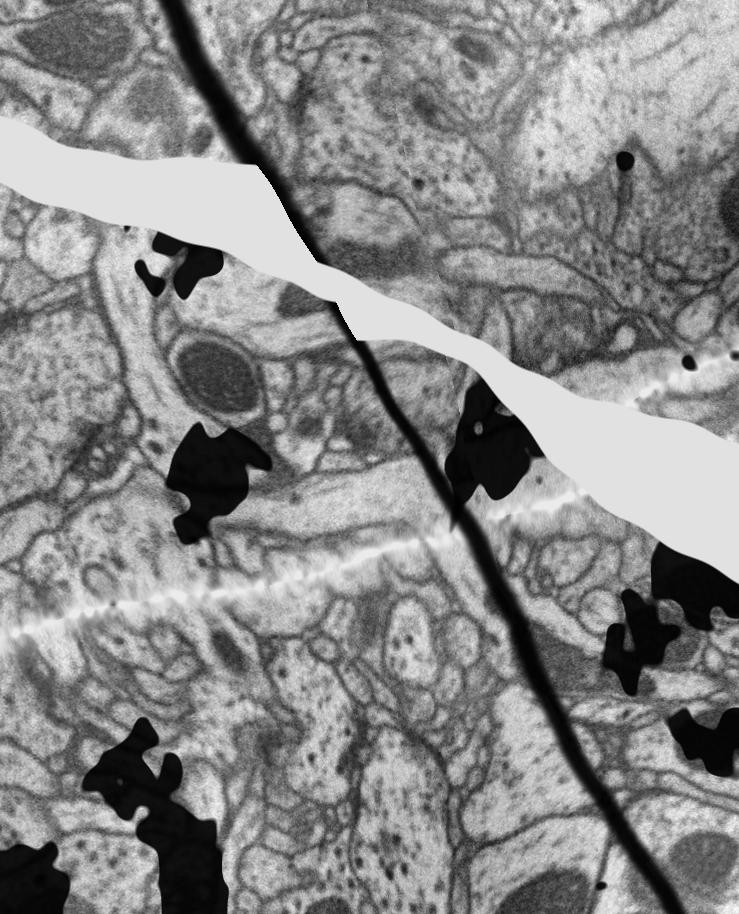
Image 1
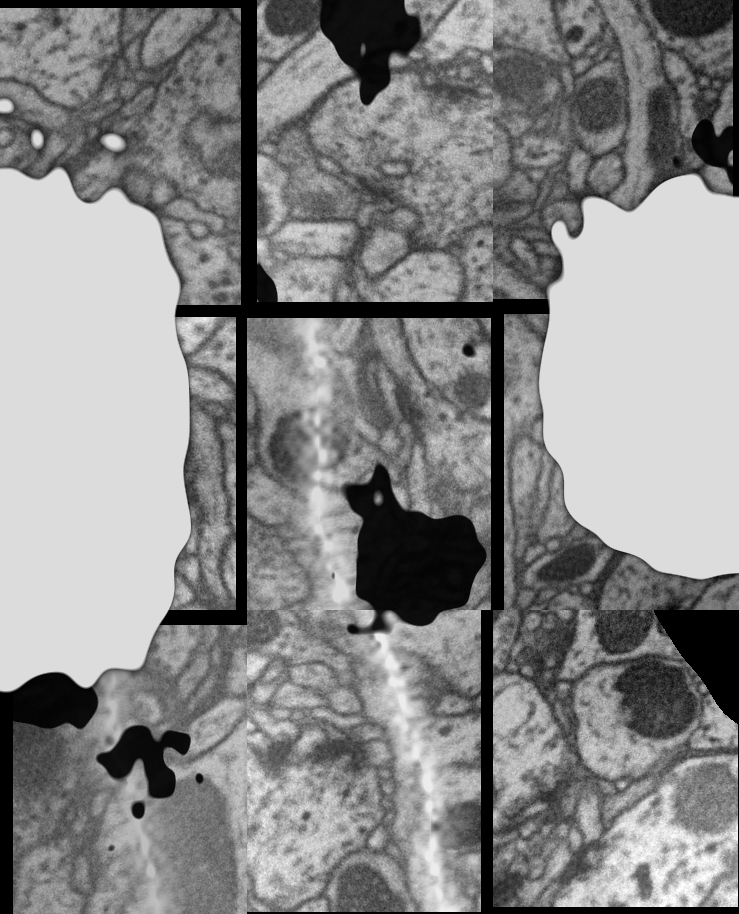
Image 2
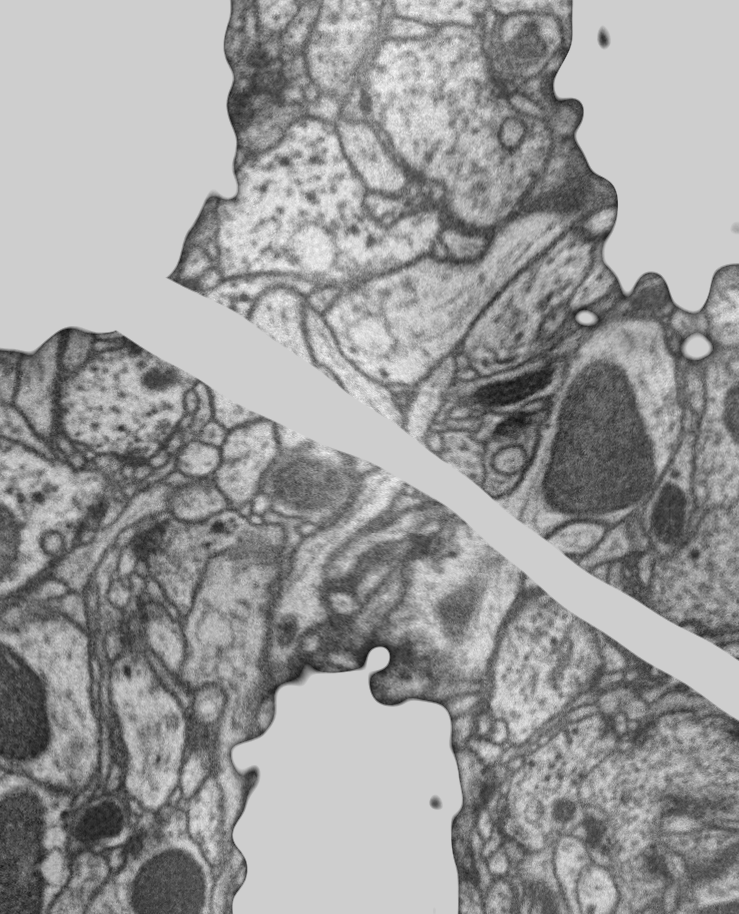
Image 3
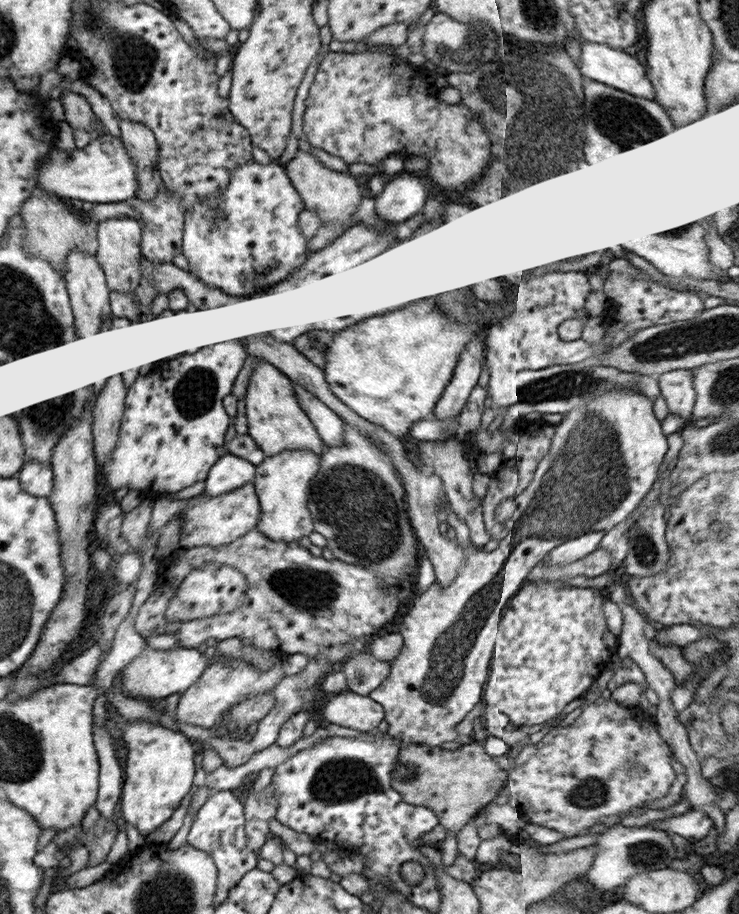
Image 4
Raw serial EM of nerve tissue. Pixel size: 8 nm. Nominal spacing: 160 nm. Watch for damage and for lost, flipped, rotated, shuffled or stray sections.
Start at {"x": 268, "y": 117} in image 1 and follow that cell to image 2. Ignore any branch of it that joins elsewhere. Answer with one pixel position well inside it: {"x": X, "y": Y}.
{"x": 288, "y": 696}

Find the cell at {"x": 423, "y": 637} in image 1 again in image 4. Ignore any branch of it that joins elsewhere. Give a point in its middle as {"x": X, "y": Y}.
{"x": 230, "y": 474}

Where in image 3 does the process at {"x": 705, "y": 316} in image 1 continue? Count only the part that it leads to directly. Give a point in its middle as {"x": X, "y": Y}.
{"x": 569, "y": 857}

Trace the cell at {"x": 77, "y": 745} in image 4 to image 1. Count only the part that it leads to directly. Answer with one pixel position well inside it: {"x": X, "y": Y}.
{"x": 535, "y": 885}

